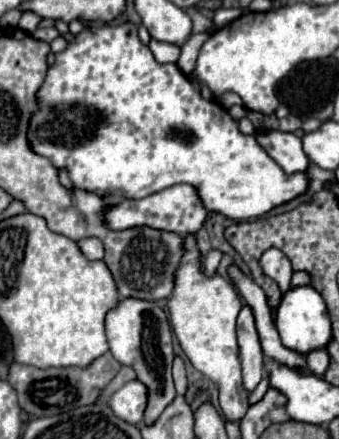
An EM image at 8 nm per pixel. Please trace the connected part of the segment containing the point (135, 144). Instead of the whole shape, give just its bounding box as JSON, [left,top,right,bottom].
[27,23,307,221]

